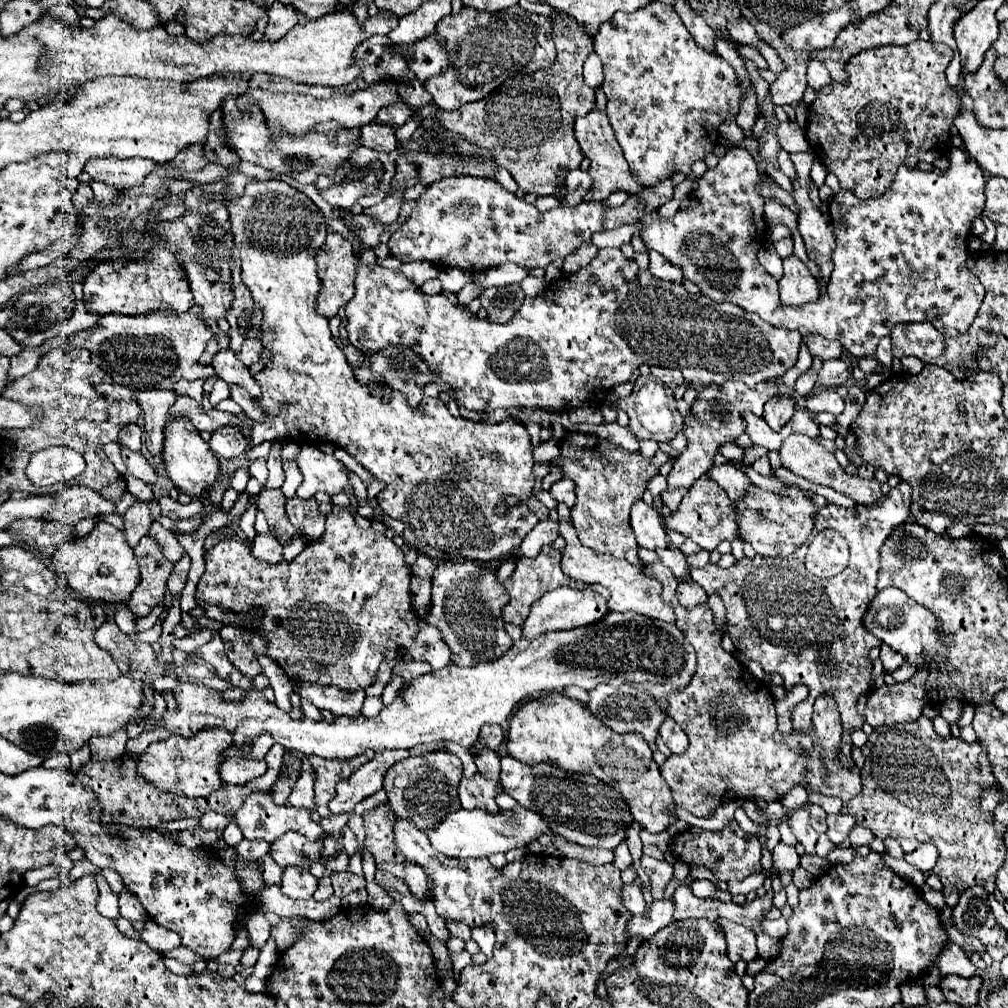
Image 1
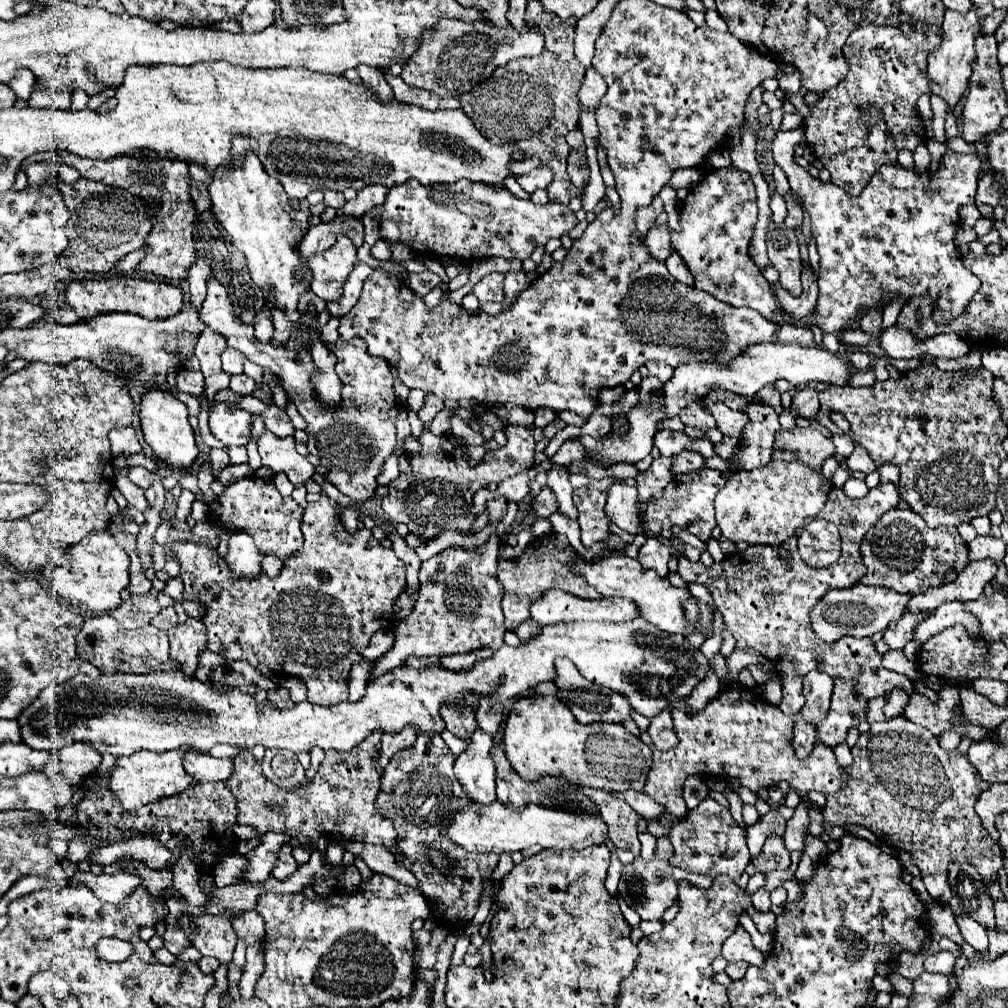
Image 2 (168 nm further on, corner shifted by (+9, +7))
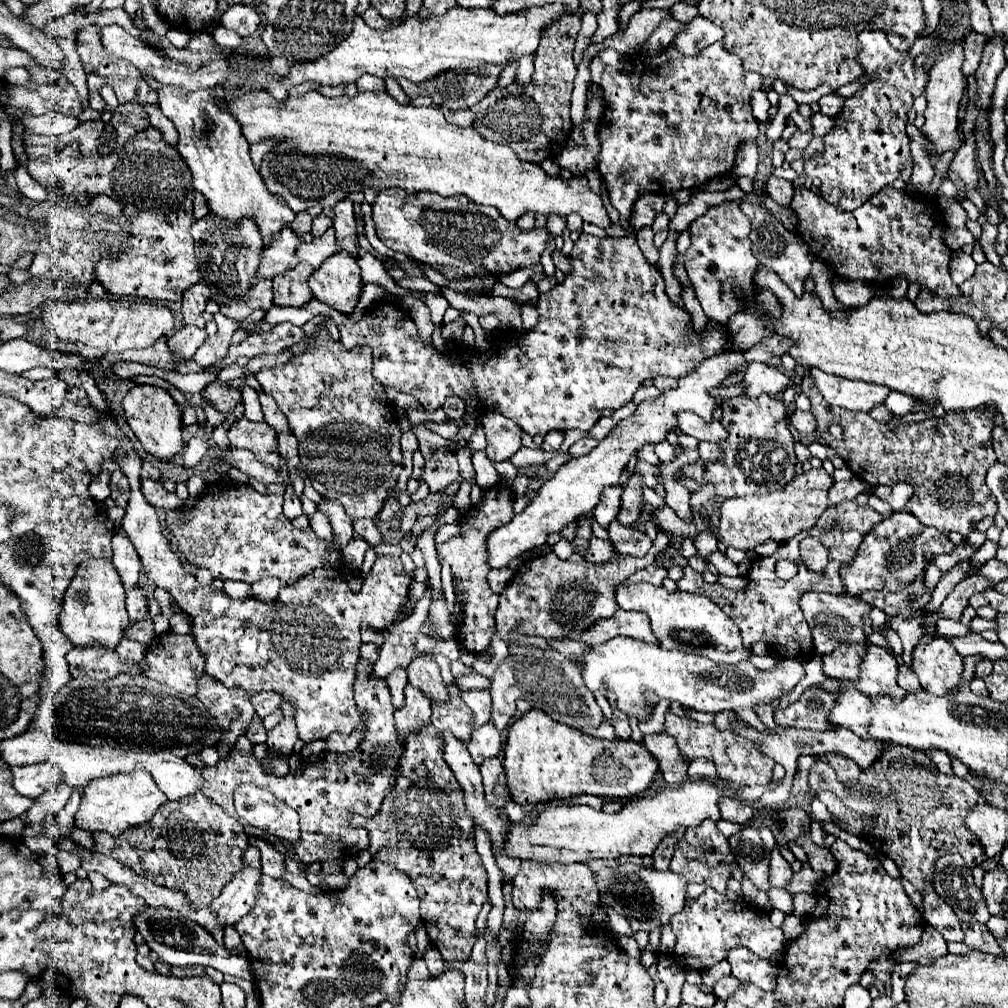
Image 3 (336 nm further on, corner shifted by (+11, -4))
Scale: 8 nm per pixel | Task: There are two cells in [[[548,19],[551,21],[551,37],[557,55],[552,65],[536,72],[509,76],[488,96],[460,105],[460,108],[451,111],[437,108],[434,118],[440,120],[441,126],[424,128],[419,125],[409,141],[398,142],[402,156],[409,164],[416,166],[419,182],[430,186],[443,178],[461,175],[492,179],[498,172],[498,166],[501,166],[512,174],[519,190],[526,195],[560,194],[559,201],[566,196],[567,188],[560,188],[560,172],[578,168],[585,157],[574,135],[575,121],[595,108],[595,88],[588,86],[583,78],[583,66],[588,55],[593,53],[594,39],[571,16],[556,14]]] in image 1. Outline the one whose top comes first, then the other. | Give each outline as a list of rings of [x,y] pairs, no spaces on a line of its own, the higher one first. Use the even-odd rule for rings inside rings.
[[[556,14],[548,19],[551,21],[551,37],[557,55],[552,65],[536,72],[509,76],[488,96],[460,105],[460,108],[451,111],[437,108],[434,118],[440,120],[443,128],[458,132],[472,144],[488,149],[494,163],[510,172],[519,190],[526,195],[535,194],[538,197],[560,194],[559,201],[562,201],[567,188],[560,188],[560,172],[578,168],[585,157],[574,135],[575,121],[595,108],[595,88],[588,86],[583,78],[583,66],[588,55],[593,53],[594,39],[571,16]]]
[[[419,125],[410,140],[399,141],[398,147],[405,160],[416,166],[419,182],[426,186],[440,182],[443,178],[461,175],[492,179],[492,176],[498,172],[498,166],[494,163],[493,156],[488,149],[472,144],[460,133],[452,132],[442,126],[424,128]]]

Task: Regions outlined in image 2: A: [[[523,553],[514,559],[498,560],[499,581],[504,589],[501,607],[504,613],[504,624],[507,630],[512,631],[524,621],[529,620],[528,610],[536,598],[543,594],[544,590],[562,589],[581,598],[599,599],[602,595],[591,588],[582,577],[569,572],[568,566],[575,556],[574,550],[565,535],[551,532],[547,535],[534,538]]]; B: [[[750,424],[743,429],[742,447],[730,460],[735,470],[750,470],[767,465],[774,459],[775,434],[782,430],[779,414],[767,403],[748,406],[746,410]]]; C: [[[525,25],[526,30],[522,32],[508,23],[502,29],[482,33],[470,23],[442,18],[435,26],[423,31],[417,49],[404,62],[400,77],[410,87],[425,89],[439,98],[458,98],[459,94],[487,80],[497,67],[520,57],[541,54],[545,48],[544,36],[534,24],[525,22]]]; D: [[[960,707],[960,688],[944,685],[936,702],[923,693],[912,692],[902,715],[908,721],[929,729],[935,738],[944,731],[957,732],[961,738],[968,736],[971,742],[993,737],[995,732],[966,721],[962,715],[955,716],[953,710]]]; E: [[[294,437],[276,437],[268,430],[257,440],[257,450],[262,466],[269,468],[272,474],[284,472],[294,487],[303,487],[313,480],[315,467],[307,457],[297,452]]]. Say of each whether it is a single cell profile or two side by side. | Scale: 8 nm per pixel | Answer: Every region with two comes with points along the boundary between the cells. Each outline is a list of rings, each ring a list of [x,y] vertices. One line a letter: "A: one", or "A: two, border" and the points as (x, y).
A: one
B: one
C: one
D: one
E: one

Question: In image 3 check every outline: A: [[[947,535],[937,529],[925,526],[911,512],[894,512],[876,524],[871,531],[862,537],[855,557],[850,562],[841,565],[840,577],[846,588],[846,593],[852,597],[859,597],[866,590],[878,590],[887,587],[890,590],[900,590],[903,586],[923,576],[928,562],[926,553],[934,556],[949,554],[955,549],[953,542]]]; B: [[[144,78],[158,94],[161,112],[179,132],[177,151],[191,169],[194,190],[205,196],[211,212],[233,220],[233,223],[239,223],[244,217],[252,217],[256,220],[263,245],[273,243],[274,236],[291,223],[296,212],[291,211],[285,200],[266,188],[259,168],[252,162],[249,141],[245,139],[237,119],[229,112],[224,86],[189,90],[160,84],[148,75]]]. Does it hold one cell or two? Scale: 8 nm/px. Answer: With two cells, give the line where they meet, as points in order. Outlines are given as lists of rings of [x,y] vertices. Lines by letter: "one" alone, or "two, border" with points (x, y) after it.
A: one
B: one

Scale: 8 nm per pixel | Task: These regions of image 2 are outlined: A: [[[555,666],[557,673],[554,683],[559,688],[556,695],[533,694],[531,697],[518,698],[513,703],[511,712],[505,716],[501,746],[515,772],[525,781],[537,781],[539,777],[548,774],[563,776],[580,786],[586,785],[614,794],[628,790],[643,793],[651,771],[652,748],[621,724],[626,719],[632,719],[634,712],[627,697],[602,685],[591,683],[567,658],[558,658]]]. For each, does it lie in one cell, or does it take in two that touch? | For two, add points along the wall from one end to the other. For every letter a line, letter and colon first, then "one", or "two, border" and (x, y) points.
A: two, border (555, 695), (582, 723), (602, 721), (620, 723)

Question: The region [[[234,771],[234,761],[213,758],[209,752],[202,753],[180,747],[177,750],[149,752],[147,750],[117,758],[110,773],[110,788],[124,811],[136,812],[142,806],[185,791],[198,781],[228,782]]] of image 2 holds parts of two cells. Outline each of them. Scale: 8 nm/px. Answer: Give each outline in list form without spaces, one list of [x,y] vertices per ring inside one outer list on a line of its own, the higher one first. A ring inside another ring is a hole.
[[[188,748],[164,752],[149,752],[147,750],[132,753],[129,756],[117,758],[115,767],[110,773],[110,788],[114,791],[117,801],[124,811],[136,812],[142,806],[154,801],[185,791],[194,784],[194,777],[186,773],[184,759]]]
[[[188,750],[184,759],[186,773],[198,781],[228,782],[234,771],[234,761],[225,758],[213,758],[209,752]]]

